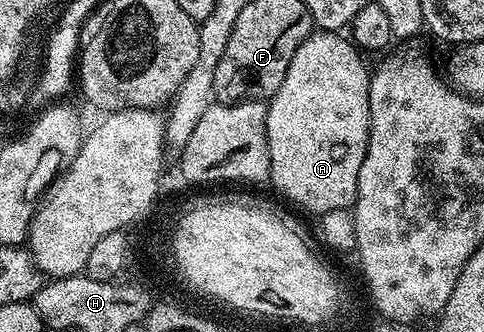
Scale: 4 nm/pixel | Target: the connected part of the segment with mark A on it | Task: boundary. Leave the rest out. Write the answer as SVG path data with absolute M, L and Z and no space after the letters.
M314 30L303 41L303 45L299 45L299 49L295 49L295 57L291 57L291 65L287 69L287 73L283 77L283 85L279 85L279 89L268 100L267 106L267 141L269 142L269 173L271 183L274 183L287 198L293 203L298 203L301 207L306 207L309 211L320 213L330 211L336 207L346 209L352 208L357 201L357 182L359 181L359 165L363 165L363 157L367 153L367 145L369 144L369 76L370 68L365 68L365 63L361 60L362 52L359 50L352 38L346 37L344 34L335 31Z

